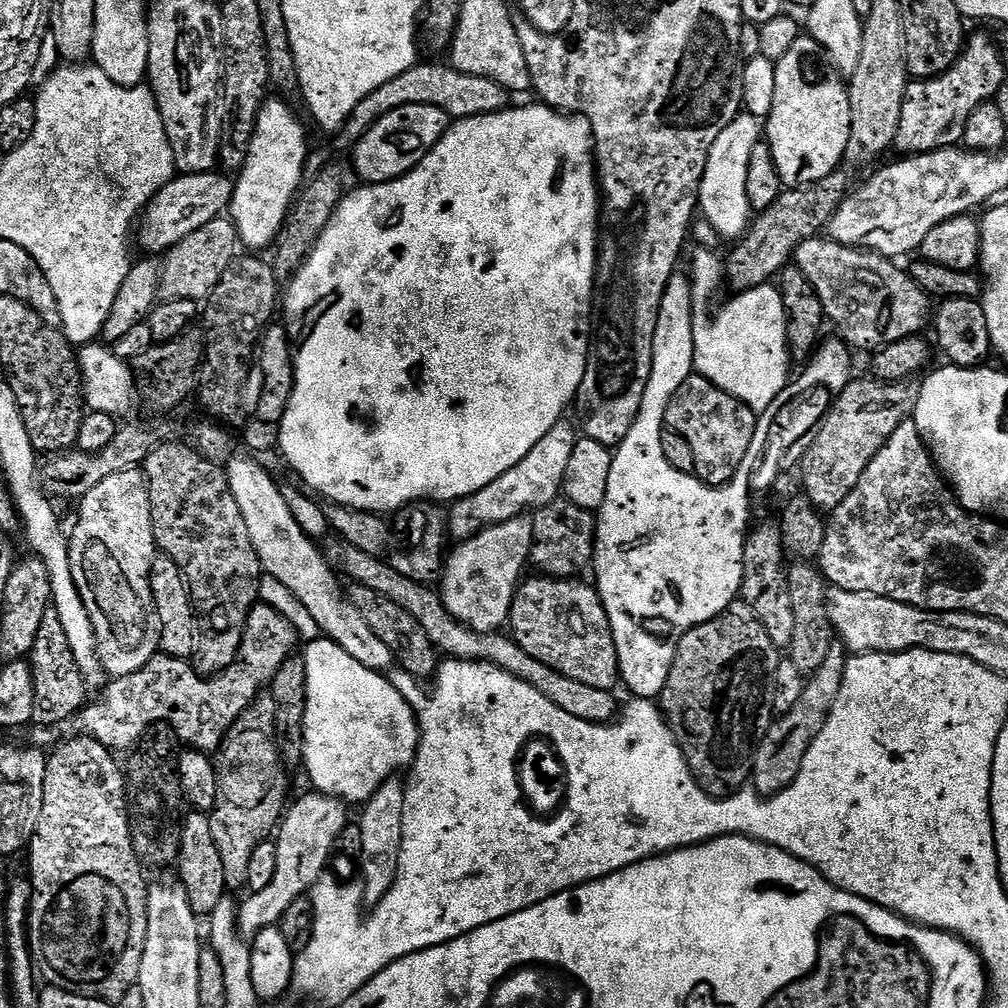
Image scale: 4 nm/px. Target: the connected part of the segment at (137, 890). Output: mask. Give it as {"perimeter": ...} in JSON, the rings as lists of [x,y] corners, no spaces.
{"perimeter":[[[93,736],[73,737],[65,744],[57,743],[51,749],[52,756],[50,752],[47,757],[42,814],[38,814],[38,826],[26,849],[32,867],[32,902],[28,905],[26,925],[28,947],[38,953],[39,971],[51,987],[115,1002],[126,990],[137,987],[140,978],[148,933],[149,885],[144,884],[145,869],[132,845],[126,772],[121,761],[119,764],[112,757],[113,749],[102,746]]]}

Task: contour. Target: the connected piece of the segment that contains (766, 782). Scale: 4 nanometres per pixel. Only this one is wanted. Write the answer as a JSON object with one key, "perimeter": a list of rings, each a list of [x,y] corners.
{"perimeter":[[[833,642],[830,652],[826,654],[826,662],[822,662],[822,666],[818,666],[818,670],[805,679],[802,698],[798,698],[794,710],[773,719],[768,732],[760,739],[756,757],[752,759],[750,784],[761,796],[776,796],[789,788],[794,778],[798,778],[798,770],[802,770],[802,758],[806,758],[806,750],[810,750],[814,738],[818,738],[822,726],[826,726],[826,718],[838,698],[838,690],[842,690],[848,657],[844,645]]]}

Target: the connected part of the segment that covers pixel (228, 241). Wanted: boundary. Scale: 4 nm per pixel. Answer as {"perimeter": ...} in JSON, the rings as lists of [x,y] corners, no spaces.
{"perimeter":[[[221,214],[218,218],[206,222],[206,226],[194,230],[194,234],[186,234],[182,242],[163,253],[160,266],[160,300],[207,301],[214,286],[222,282],[226,266],[230,266],[230,262],[236,259],[237,255],[238,237],[231,219]]]}

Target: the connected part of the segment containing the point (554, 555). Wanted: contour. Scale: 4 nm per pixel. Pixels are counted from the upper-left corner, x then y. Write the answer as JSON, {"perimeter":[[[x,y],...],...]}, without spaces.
{"perimeter":[[[557,498],[548,503],[545,508],[535,509],[532,521],[532,550],[530,553],[531,567],[536,567],[537,573],[558,580],[571,580],[579,577],[580,572],[588,572],[592,562],[592,552],[596,548],[596,516],[582,510],[582,506],[574,506],[574,502]]]}

